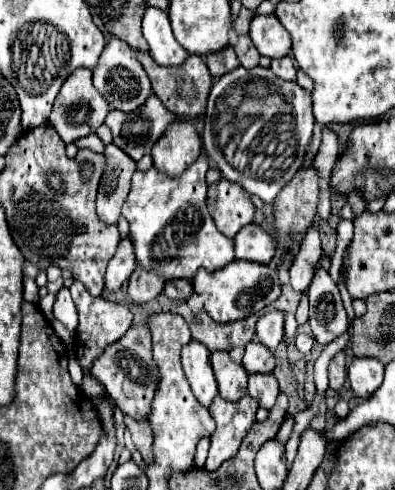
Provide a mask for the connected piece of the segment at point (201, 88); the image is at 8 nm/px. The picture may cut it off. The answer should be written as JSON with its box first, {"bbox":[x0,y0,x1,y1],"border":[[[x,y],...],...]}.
{"bbox":[137,51,213,119],"border":[[[137,51],[137,59],[141,61],[141,65],[145,67],[149,79],[151,79],[153,93],[161,99],[161,103],[171,113],[177,113],[177,115],[189,117],[189,119],[195,119],[201,113],[205,113],[205,105],[207,105],[207,97],[209,97],[213,79],[211,79],[211,73],[201,55],[189,55],[183,61],[183,65],[175,65],[175,67],[161,67],[149,57],[149,53],[141,53],[141,51]]]}

